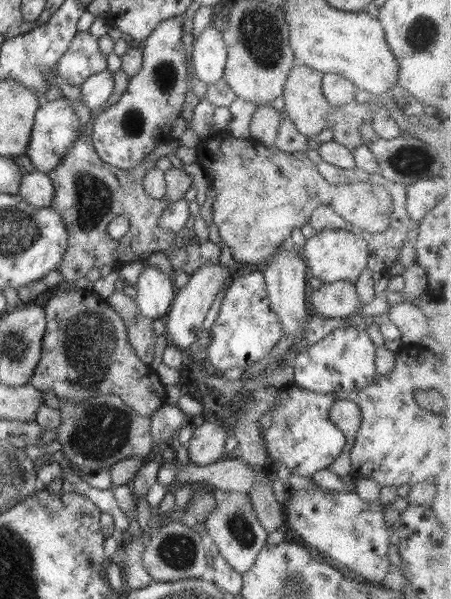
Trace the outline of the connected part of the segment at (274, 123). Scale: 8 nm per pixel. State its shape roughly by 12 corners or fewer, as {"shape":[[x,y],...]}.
{"shape":[[260,104],[250,137],[265,148],[275,146],[282,114]]}

